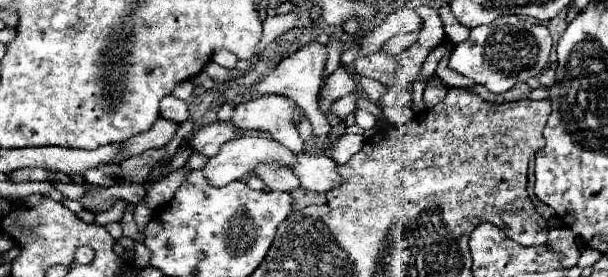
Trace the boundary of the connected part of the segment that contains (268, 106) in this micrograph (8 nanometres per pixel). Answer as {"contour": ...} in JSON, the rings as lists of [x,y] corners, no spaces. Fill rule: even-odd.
{"contour":[[[265,95],[243,101],[235,107],[231,123],[239,129],[265,129],[275,141],[287,145],[293,153],[303,153],[305,145],[293,123],[295,105],[283,95]]]}

